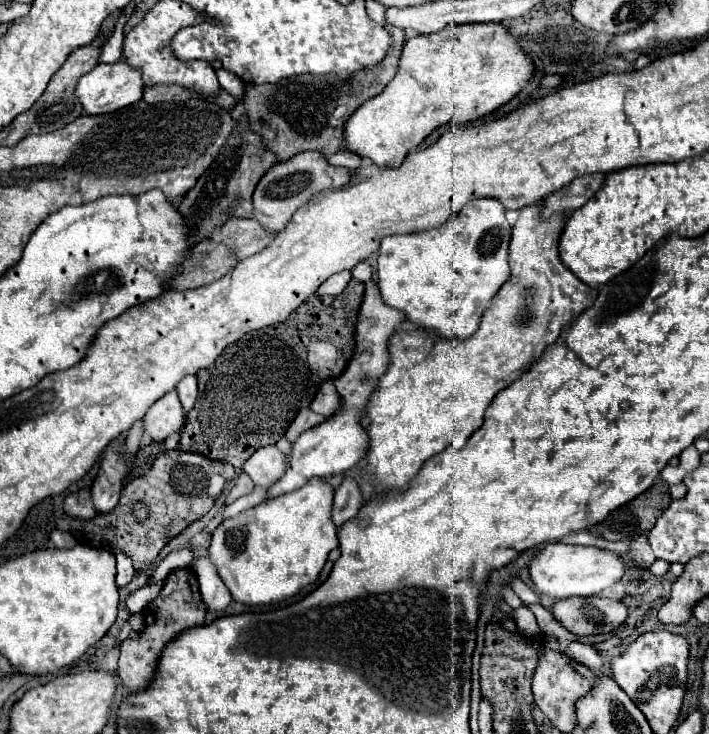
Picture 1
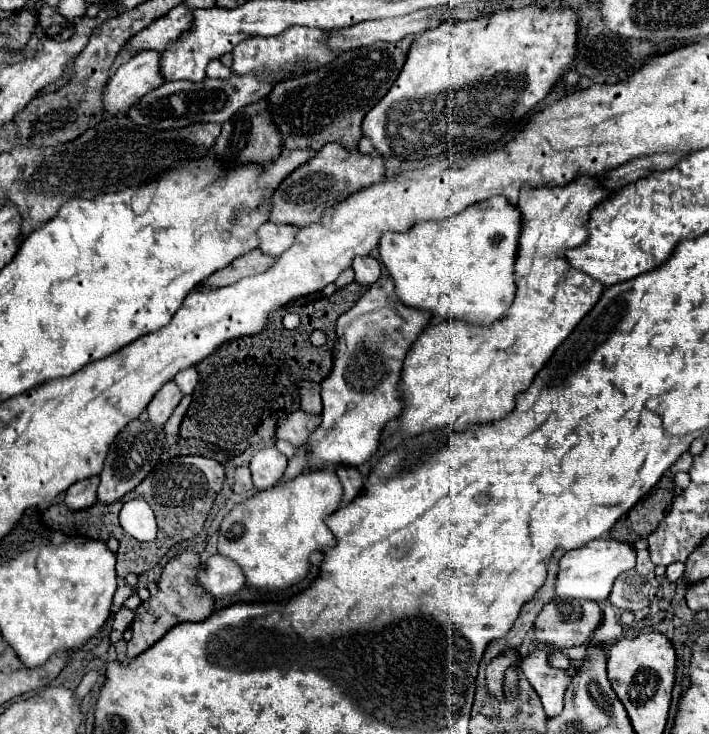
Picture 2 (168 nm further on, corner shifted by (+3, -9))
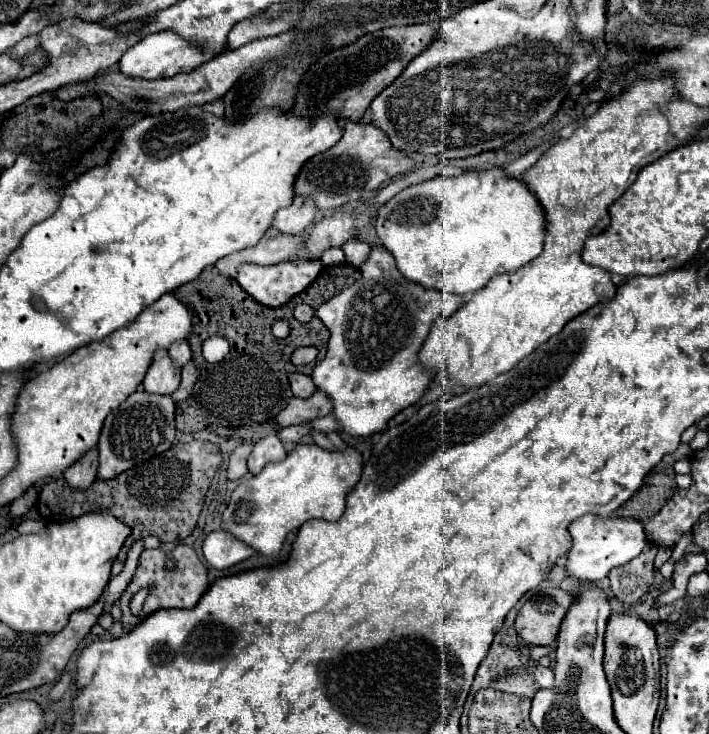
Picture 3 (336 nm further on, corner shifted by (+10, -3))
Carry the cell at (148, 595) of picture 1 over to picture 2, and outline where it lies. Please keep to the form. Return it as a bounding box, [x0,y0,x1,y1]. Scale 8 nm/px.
[113,607,133,631]

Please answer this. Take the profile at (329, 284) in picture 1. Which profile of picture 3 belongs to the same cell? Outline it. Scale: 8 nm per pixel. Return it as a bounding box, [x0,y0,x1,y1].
[322,247,344,265]

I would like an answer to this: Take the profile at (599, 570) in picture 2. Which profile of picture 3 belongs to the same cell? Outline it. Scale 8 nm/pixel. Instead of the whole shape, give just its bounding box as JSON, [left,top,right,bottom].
[566,515,646,583]

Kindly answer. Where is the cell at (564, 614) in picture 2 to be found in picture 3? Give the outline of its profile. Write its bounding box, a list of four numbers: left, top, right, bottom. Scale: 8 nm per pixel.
[514,589,572,645]

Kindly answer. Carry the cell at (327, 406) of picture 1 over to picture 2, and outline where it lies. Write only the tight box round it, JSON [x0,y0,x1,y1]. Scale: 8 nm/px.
[301,381,323,415]

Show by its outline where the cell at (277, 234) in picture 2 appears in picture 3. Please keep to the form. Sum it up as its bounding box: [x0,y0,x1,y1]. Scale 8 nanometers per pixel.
[274,197,318,233]

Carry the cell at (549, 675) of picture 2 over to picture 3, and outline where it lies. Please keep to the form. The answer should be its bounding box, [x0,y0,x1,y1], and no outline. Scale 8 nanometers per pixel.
[534,665,554,689]

